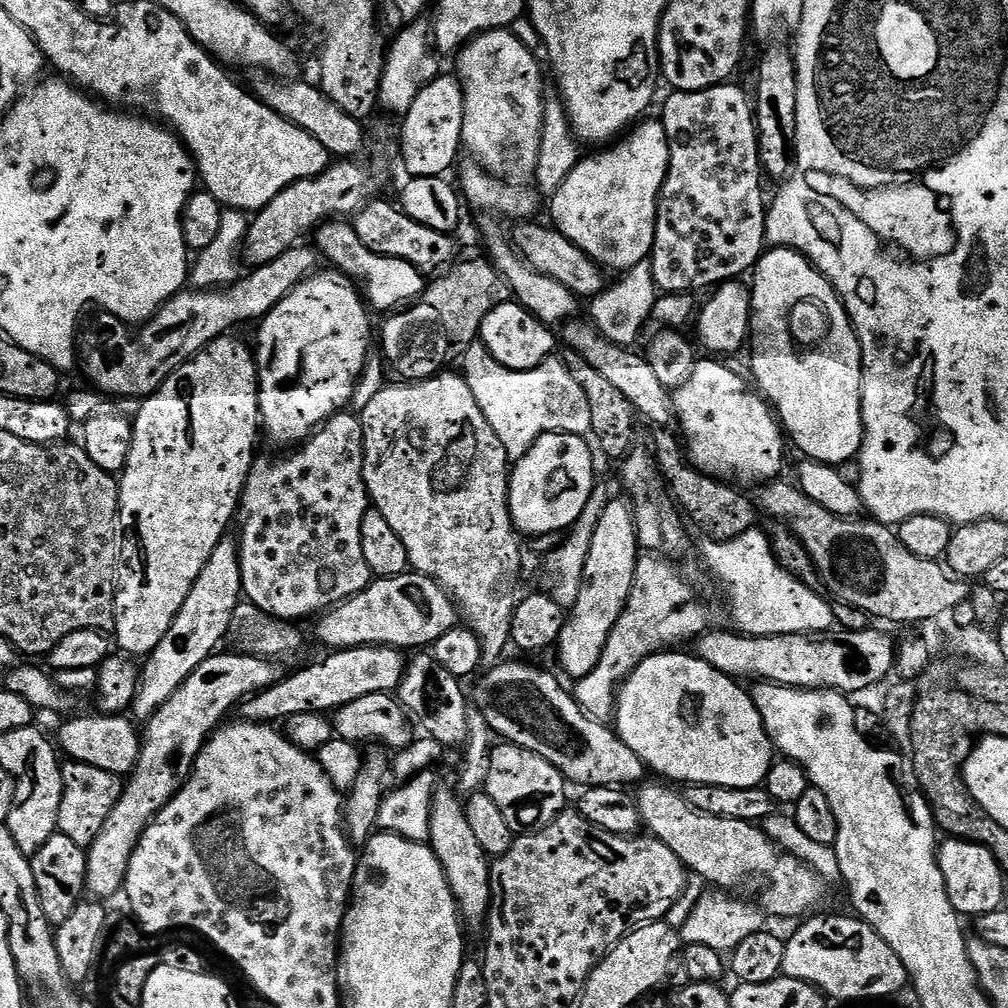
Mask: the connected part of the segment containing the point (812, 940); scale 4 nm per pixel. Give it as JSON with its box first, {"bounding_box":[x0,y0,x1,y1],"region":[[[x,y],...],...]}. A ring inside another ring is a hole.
{"bounding_box":[782,914,909,1000],"region":[[[852,914],[815,916],[805,919],[799,925],[801,928],[792,937],[787,937],[782,958],[783,975],[812,984],[820,989],[825,997],[832,999],[833,996],[836,1000],[884,1000],[887,996],[898,995],[904,987],[909,987],[908,971],[906,966],[902,966],[902,958],[898,958],[898,954],[890,950],[887,942],[865,920]]]}

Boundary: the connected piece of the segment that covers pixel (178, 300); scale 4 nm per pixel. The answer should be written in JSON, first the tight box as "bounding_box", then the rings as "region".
{"bounding_box":[76,246,322,398],"region":[[[297,246],[286,250],[286,254],[274,258],[274,262],[261,268],[252,268],[249,276],[248,273],[241,275],[235,284],[220,286],[215,290],[185,290],[176,296],[171,296],[156,311],[152,319],[139,325],[135,331],[118,317],[101,311],[96,314],[100,316],[94,317],[85,328],[83,325],[79,329],[76,338],[76,359],[79,371],[84,371],[84,376],[93,384],[93,389],[101,388],[112,396],[140,396],[139,398],[151,396],[159,390],[162,382],[166,382],[166,378],[170,378],[170,374],[174,374],[174,370],[178,370],[188,360],[195,358],[206,345],[236,330],[232,328],[238,327],[239,324],[248,324],[251,320],[253,322],[263,320],[274,306],[278,306],[278,302],[282,302],[282,298],[286,298],[286,294],[290,294],[290,290],[294,290],[294,286],[298,286],[305,278],[317,271],[322,264],[321,257],[315,247],[304,247]]]}

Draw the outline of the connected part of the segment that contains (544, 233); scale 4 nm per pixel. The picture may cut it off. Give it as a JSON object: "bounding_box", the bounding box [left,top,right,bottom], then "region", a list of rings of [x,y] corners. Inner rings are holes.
{"bounding_box":[510,222,606,298],"region":[[[536,222],[517,223],[513,227],[516,229],[513,230],[512,237],[510,237],[513,249],[525,264],[544,276],[554,278],[554,282],[566,286],[566,290],[573,292],[577,298],[584,298],[584,296],[591,298],[604,291],[606,287],[605,269],[601,268],[596,261],[591,260],[581,248],[574,246],[574,242],[570,242],[570,238],[557,232],[555,227],[543,228],[540,224],[532,223]]]}

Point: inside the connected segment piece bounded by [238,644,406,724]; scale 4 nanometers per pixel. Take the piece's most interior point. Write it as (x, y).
(347, 674)

